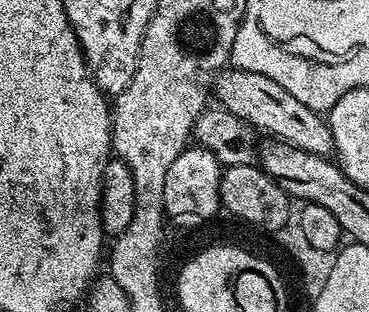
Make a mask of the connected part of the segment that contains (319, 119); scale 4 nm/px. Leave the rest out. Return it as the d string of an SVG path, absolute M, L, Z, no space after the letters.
M227 67L217 74L212 81L212 93L218 96L217 104L236 115L247 126L263 129L271 138L286 141L300 151L329 158L334 151L334 140L329 120L319 110L304 107L296 95L288 95L276 79L252 71Z

